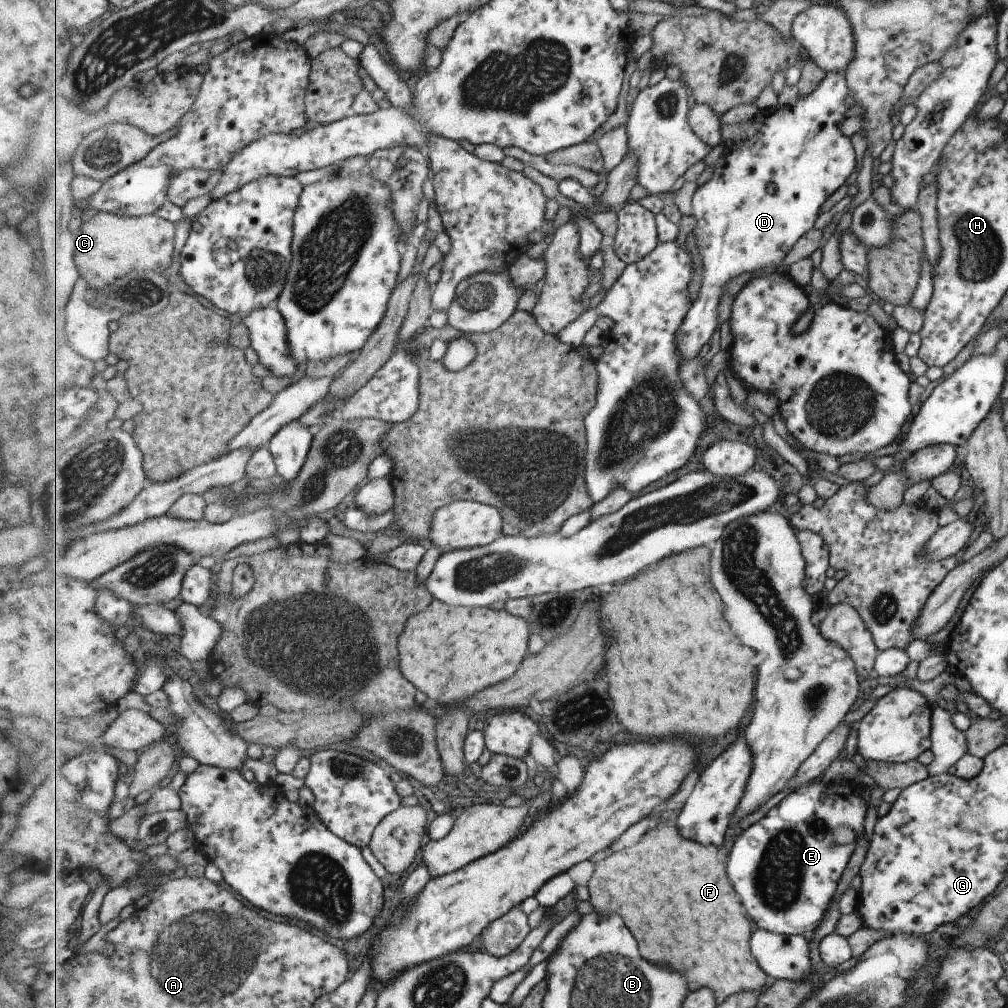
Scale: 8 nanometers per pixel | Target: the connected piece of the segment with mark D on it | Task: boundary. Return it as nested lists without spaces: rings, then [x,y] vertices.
[[[828,72],[825,75],[819,86],[816,86],[816,90],[813,91],[807,98],[800,98],[792,106],[784,106],[773,108],[768,111],[762,111],[756,118],[744,122],[744,124],[734,124],[734,126],[723,126],[723,141],[724,141],[724,153],[716,162],[716,172],[713,177],[702,186],[699,187],[696,196],[694,197],[694,216],[697,218],[696,240],[698,240],[698,248],[704,256],[704,286],[702,286],[702,294],[700,294],[700,300],[691,307],[689,311],[689,317],[686,319],[685,325],[682,326],[680,334],[678,334],[678,348],[680,348],[680,354],[684,356],[684,362],[689,363],[696,358],[700,358],[700,350],[704,350],[704,346],[711,345],[711,343],[717,339],[718,332],[720,330],[720,304],[722,304],[722,298],[730,286],[732,280],[740,278],[742,274],[756,274],[760,270],[766,270],[768,266],[780,266],[786,256],[796,248],[796,244],[814,228],[816,220],[818,220],[818,214],[822,210],[822,204],[826,202],[828,196],[832,196],[838,188],[844,186],[844,182],[852,172],[854,172],[854,166],[856,166],[856,154],[854,154],[854,146],[852,146],[852,140],[842,132],[842,124],[844,124],[844,112],[848,106],[846,106],[846,98],[850,94],[849,81],[845,77],[845,72]]]

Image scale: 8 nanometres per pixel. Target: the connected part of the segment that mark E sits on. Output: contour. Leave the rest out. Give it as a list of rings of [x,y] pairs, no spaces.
[[[824,784],[804,785],[789,794],[783,801],[757,823],[752,825],[737,840],[732,849],[728,871],[734,886],[760,929],[784,933],[785,935],[807,935],[814,932],[814,928],[822,922],[828,902],[838,888],[838,882],[844,868],[852,856],[855,843],[836,844],[834,830],[842,826],[850,826],[860,837],[864,834],[864,814],[866,806],[862,798],[850,791],[846,786]]]

